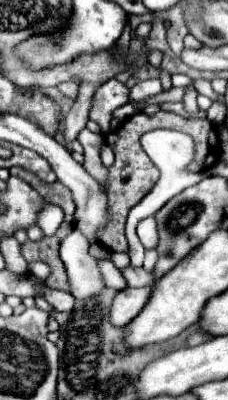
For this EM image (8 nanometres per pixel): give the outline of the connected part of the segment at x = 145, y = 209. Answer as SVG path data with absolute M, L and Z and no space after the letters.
M150 130L148 134L142 136L142 148L144 148L144 152L150 156L150 160L158 166L160 178L158 178L158 182L154 184L154 188L142 198L142 202L138 202L138 204L130 210L130 214L128 214L126 238L128 244L130 244L128 256L130 256L132 266L142 266L142 260L144 260L144 246L140 244L140 238L136 238L136 226L138 226L138 222L144 220L144 218L148 218L148 216L154 216L170 198L174 198L176 194L180 194L182 190L186 190L188 186L194 186L194 184L198 184L202 178L211 175L209 171L194 174L194 172L188 172L188 170L186 170L186 166L188 166L190 160L192 160L192 144L190 144L190 140L188 140L184 134L180 136L176 130Z

